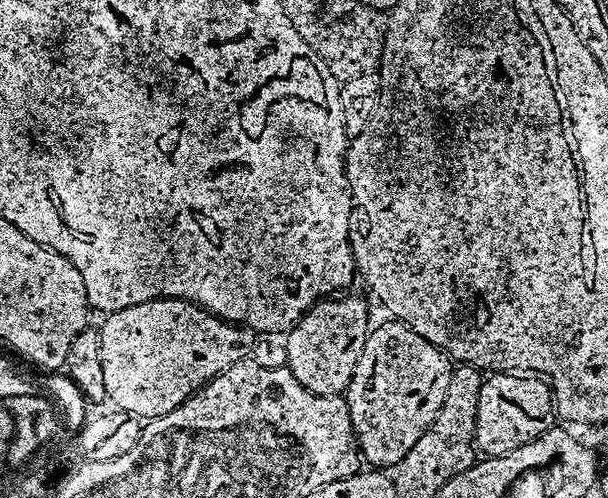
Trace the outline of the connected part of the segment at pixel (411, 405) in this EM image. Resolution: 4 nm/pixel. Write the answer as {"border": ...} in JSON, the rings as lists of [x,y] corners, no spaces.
{"border":[[[400,322],[381,324],[370,331],[365,339],[363,354],[355,366],[355,374],[351,378],[348,388],[343,395],[345,405],[349,407],[349,418],[353,427],[353,434],[357,441],[358,453],[363,457],[366,465],[377,470],[392,469],[423,438],[423,434],[435,422],[439,410],[443,406],[443,398],[447,394],[447,386],[453,377],[454,365],[448,356],[434,344],[427,341],[415,330]]]}

